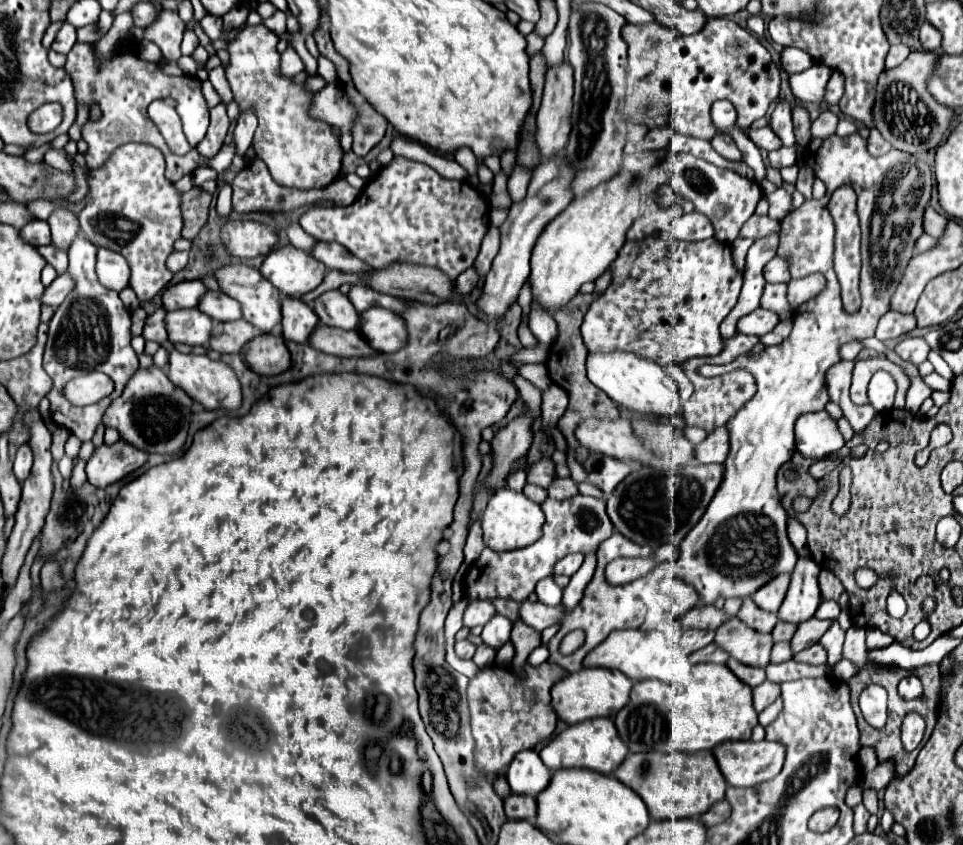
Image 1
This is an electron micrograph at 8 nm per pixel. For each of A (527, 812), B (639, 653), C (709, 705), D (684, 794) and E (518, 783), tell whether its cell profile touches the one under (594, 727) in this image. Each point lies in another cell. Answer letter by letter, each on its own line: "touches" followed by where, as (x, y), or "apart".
A: apart
B: apart
C: touches (619, 736)
D: touches (619, 765)
E: touches (544, 763)

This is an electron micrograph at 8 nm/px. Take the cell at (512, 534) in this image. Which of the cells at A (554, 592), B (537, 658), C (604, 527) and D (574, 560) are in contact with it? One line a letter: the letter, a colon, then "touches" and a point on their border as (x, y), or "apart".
A: apart
B: apart
C: touches (526, 545)
D: apart

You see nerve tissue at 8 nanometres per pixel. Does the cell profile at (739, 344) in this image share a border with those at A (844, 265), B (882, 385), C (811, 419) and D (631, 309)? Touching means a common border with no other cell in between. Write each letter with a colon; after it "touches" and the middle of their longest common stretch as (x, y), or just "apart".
A: apart
B: apart
C: apart
D: touches (722, 347)

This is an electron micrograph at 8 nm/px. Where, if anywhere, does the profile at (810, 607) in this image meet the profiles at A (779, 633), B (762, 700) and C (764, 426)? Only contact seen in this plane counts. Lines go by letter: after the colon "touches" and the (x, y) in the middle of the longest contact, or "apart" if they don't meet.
A: touches (789, 621)
B: apart
C: touches (795, 566)

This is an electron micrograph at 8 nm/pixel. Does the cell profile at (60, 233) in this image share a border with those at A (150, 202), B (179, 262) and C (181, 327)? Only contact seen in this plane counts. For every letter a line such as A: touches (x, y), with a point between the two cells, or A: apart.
A: touches (79, 225)
B: apart
C: apart

